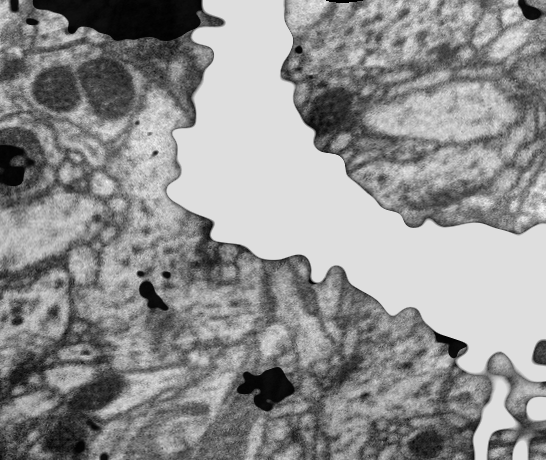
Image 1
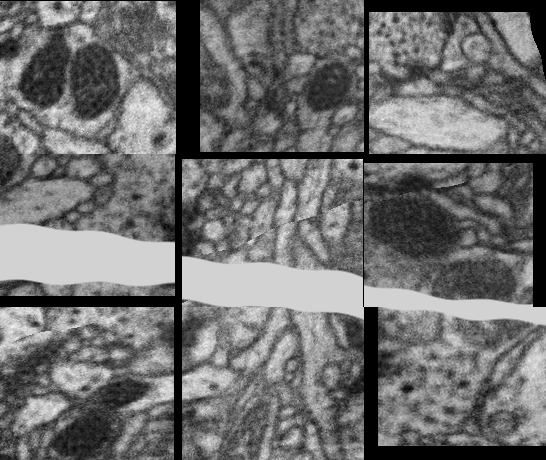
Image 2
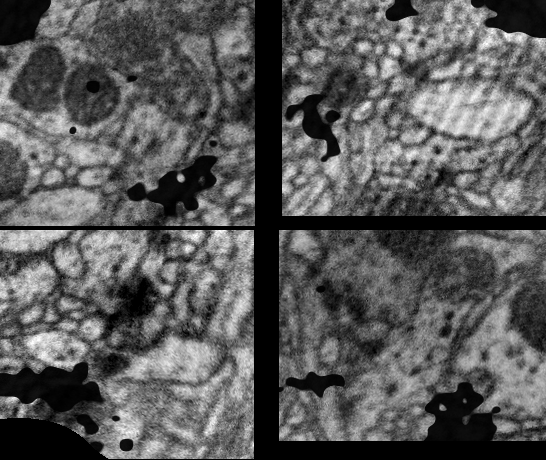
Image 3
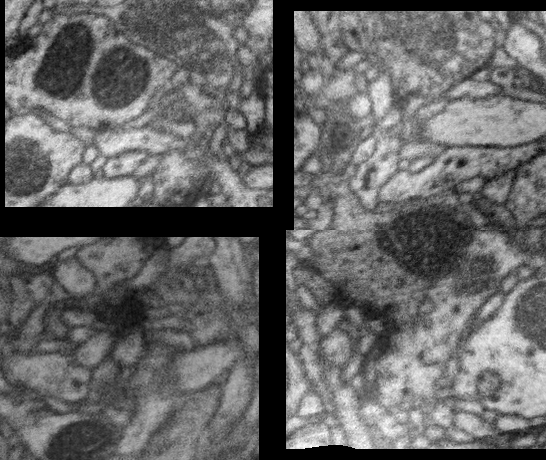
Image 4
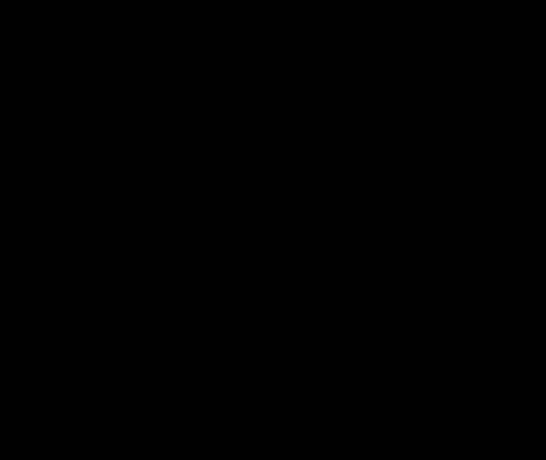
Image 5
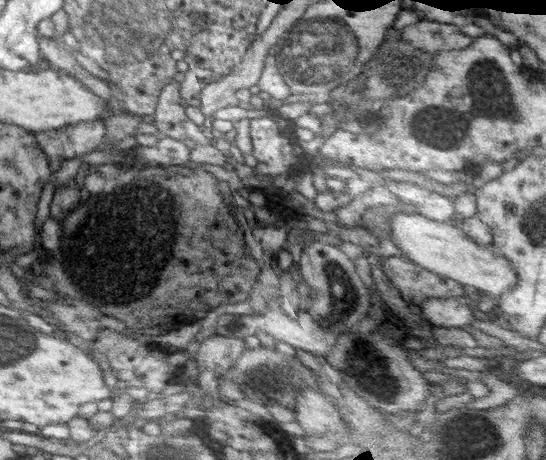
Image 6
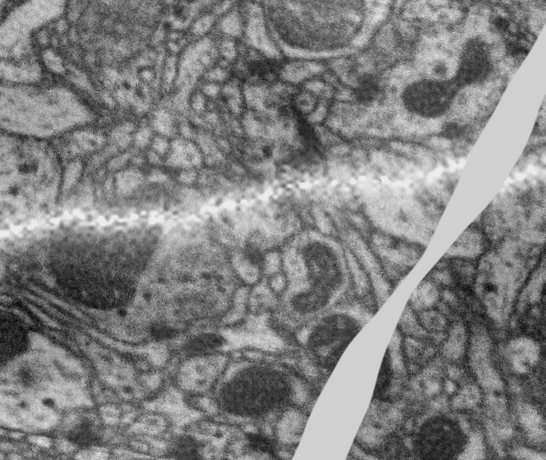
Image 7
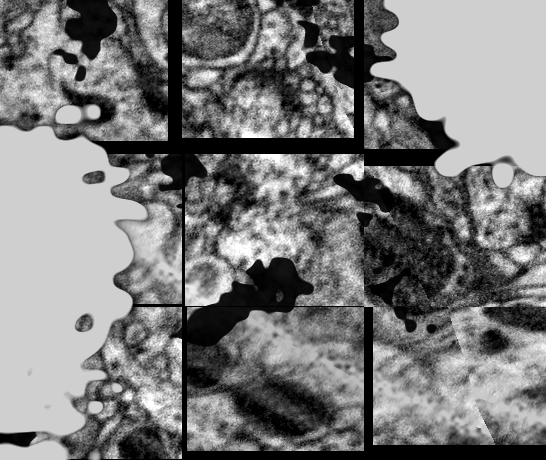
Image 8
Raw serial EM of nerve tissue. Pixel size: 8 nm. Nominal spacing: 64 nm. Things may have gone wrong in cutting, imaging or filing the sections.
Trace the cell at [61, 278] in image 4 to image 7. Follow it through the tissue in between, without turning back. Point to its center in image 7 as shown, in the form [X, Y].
[423, 293]

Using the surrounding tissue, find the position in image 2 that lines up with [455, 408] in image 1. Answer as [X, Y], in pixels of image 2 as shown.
[495, 429]

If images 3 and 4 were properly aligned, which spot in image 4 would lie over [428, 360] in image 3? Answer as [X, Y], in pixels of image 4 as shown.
[438, 356]

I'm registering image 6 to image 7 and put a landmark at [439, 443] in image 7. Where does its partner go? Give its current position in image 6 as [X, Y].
[467, 439]

